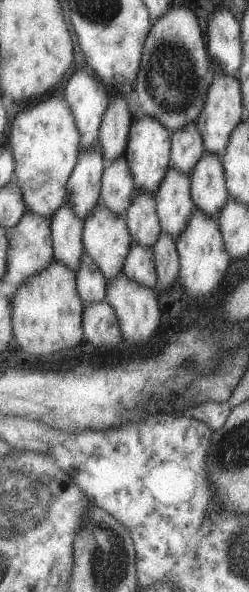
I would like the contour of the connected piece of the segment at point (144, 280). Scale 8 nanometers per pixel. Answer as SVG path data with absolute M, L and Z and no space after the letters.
M131 242L123 261L122 272L136 283L155 289L157 287L157 275L154 260L151 247Z

